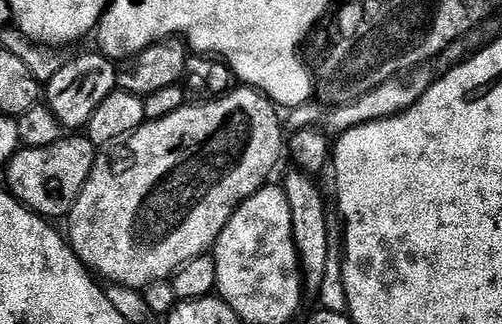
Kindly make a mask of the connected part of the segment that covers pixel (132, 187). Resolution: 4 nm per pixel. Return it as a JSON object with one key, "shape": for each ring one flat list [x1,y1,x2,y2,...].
{"shape":[[238,87,225,97,206,100,204,103,187,103,175,115,167,115,167,119,158,121,146,121,137,130,129,134,127,144,129,150,125,153,125,162,116,169,113,166,113,157,109,151,98,152,91,175,75,203,75,207,67,214,69,221,69,233,67,240,77,252,78,259,84,263,86,269,92,271,98,278,106,277,104,280,117,285,126,285,132,289,140,289,156,281,172,278,178,269,182,269,186,263,196,257,206,256,217,244,223,227,235,215,235,211,251,195,255,195,270,180,273,168,281,161,281,147,283,151,283,137,281,141,281,117,278,106,263,93,248,87]]}

